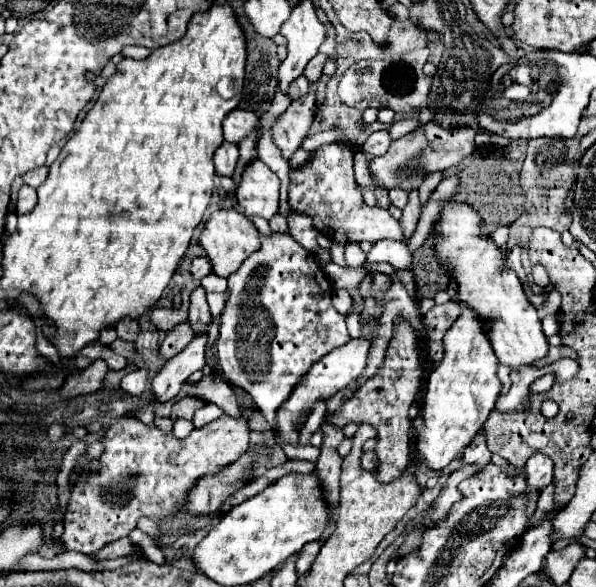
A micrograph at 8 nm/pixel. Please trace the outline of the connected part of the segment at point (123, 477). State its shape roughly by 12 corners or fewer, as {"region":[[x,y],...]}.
{"region":[[229,414],[183,440],[115,418],[73,486],[65,548],[91,554],[165,518],[249,448]]}

